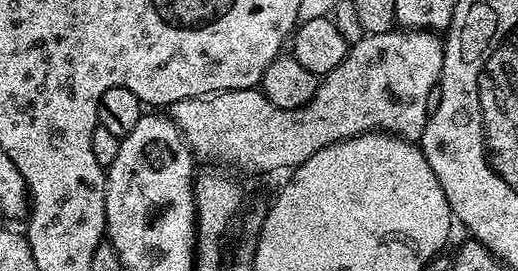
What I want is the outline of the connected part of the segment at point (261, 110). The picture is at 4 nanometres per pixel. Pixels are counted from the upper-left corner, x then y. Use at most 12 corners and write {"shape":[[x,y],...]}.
{"shape":[[368,34],[301,108],[177,100],[196,159],[251,174],[372,131],[422,139],[444,39]]}

